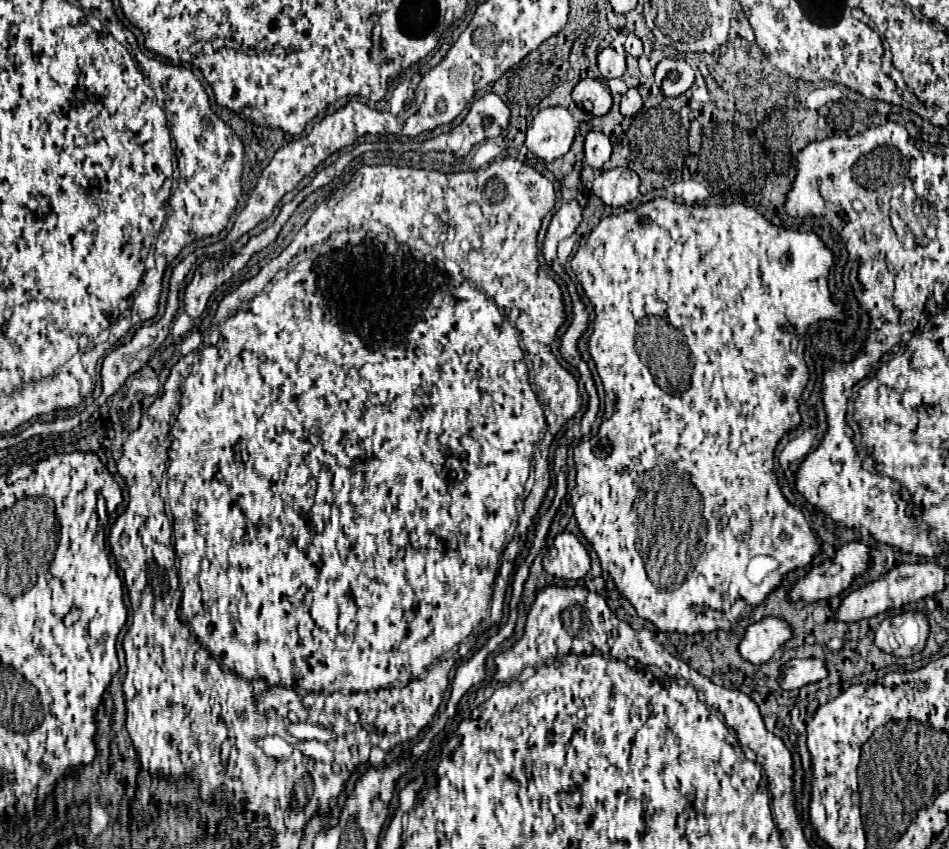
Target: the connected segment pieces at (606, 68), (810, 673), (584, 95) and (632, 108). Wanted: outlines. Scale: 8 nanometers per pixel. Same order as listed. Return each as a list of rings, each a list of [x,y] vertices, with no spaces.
[[[614,46],[604,48],[604,50],[598,54],[598,70],[600,70],[602,78],[606,78],[606,80],[622,76],[624,70],[626,70],[624,50],[622,50],[622,48],[614,48]]]
[[[792,658],[784,664],[782,672],[784,672],[784,676],[782,676],[780,686],[784,690],[798,690],[806,684],[818,682],[818,680],[828,676],[826,664],[822,660],[816,660],[816,658],[806,658],[806,660]]]
[[[592,78],[580,80],[572,90],[572,98],[578,108],[582,108],[594,116],[608,114],[608,110],[612,106],[612,96],[606,90],[606,86],[600,80],[592,80]]]
[[[628,88],[628,92],[622,94],[622,100],[620,100],[620,112],[630,118],[630,116],[634,116],[640,108],[642,108],[640,92],[638,92],[636,88]]]

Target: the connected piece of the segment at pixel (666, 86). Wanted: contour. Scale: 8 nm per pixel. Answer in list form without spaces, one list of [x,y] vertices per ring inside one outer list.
[[[666,58],[656,66],[656,84],[668,98],[676,98],[694,84],[694,70],[682,58]]]

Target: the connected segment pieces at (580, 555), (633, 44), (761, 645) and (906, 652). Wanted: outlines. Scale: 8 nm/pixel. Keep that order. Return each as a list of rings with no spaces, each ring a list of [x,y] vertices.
[[[562,532],[560,536],[556,536],[550,554],[544,556],[544,568],[550,576],[580,580],[590,570],[590,556],[576,536]]]
[[[628,34],[626,42],[624,42],[624,48],[626,54],[630,54],[634,58],[640,58],[642,56],[642,42],[640,42],[640,38],[636,34]]]
[[[762,618],[758,622],[752,622],[746,628],[746,632],[738,644],[738,652],[744,660],[748,660],[752,664],[764,664],[790,638],[792,638],[792,628],[786,620]]]
[[[904,612],[894,618],[886,618],[874,636],[874,644],[894,656],[912,656],[926,644],[930,626],[922,612]]]

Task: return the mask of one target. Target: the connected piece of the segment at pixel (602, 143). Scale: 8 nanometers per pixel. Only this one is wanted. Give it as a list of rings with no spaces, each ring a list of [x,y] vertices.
[[[590,130],[584,142],[584,154],[586,154],[586,164],[592,168],[602,168],[604,162],[608,162],[612,154],[612,144],[606,134]]]

